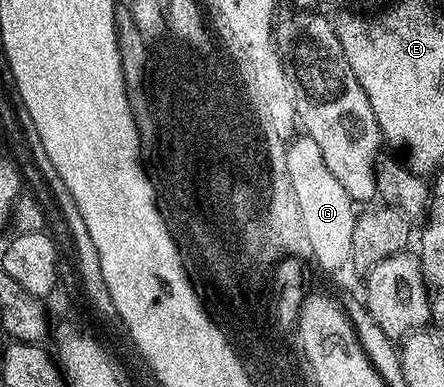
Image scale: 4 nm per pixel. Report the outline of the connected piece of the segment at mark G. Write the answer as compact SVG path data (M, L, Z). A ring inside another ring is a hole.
M297 135L288 142L286 159L290 181L298 196L298 215L300 232L306 237L315 251L313 261L321 269L341 269L350 264L351 231L355 231L358 210L343 191L343 183L331 175L331 170L323 159L323 151L319 151L319 143L308 135Z

